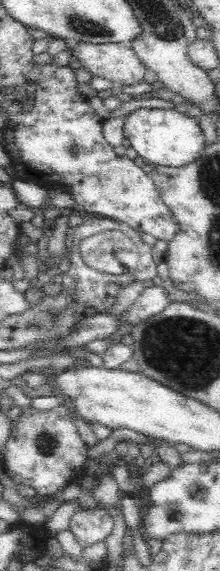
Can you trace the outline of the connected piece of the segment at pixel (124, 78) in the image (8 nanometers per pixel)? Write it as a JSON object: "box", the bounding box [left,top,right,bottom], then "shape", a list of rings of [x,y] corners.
{"box":[72,41,147,86],"shape":[[[129,41],[101,44],[74,42],[72,50],[77,62],[95,77],[106,78],[118,86],[144,81],[147,68],[138,59]]]}

